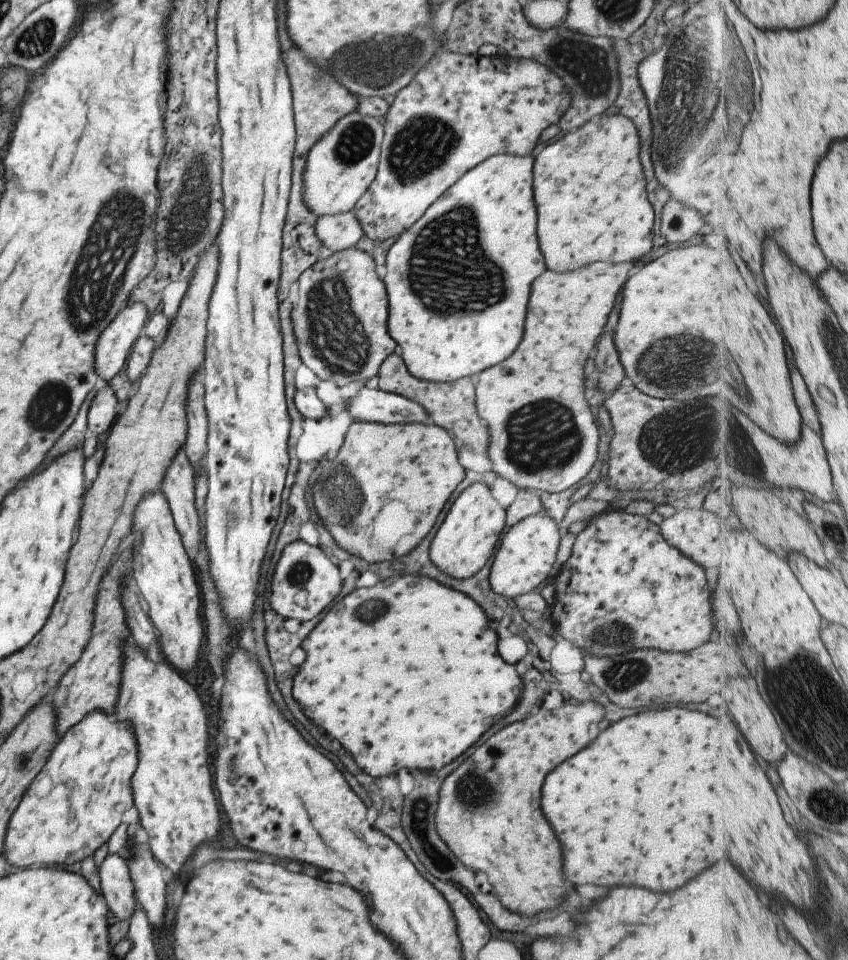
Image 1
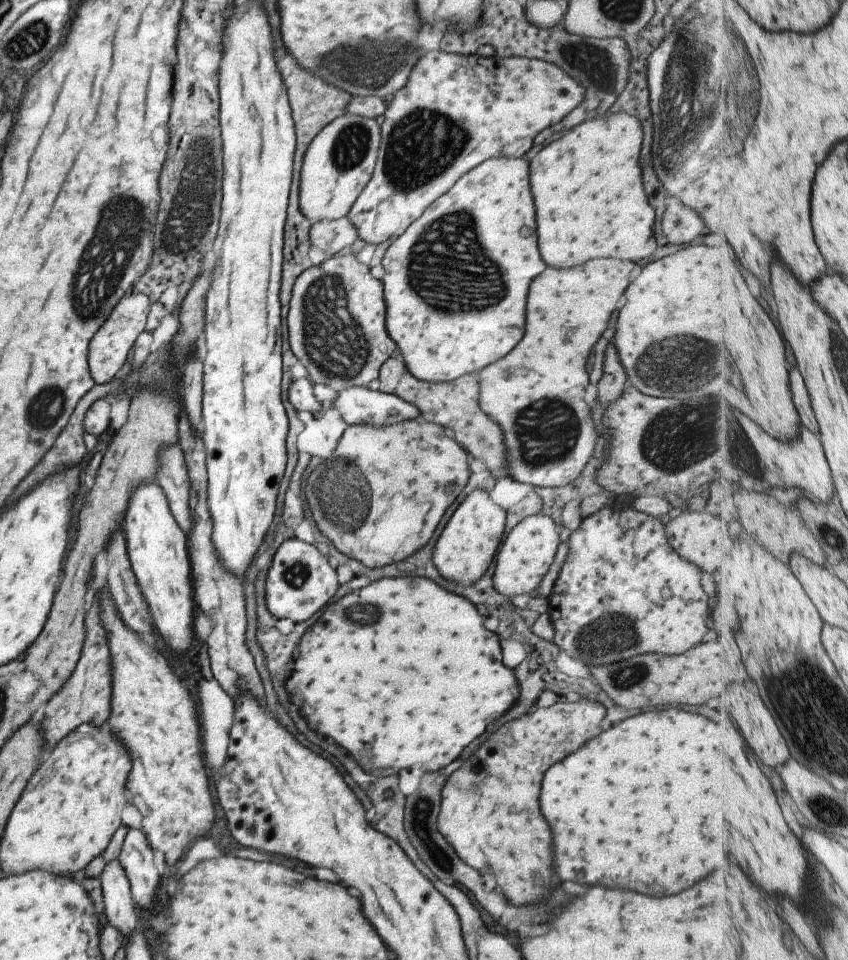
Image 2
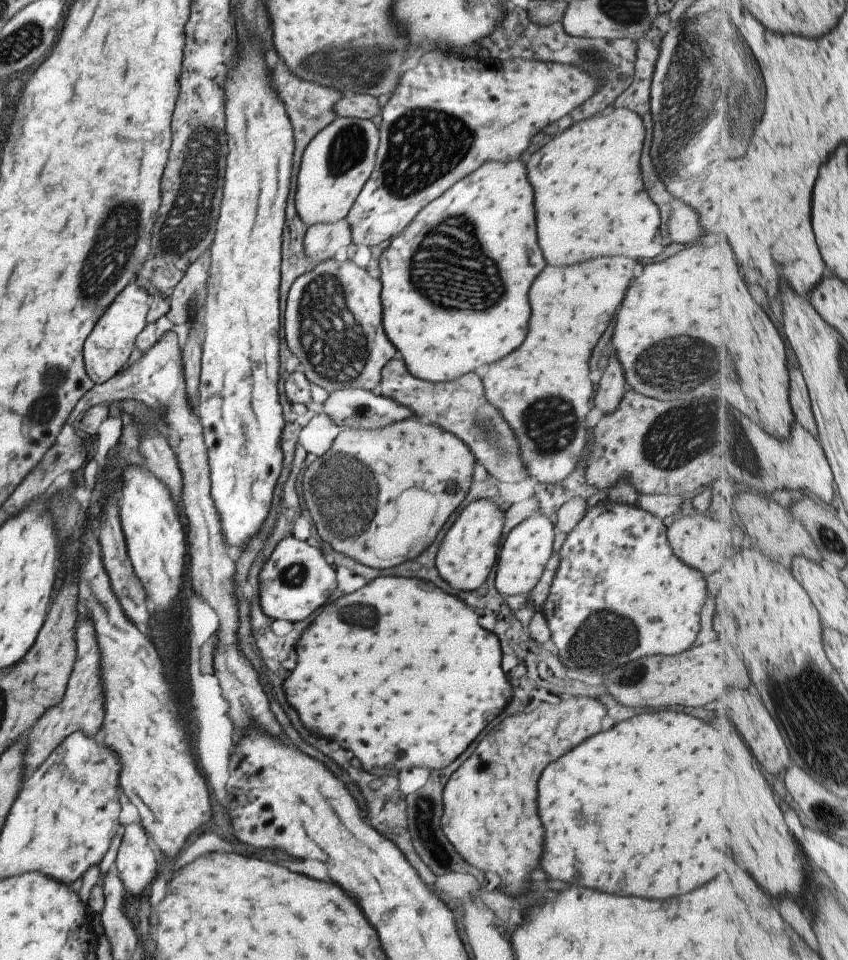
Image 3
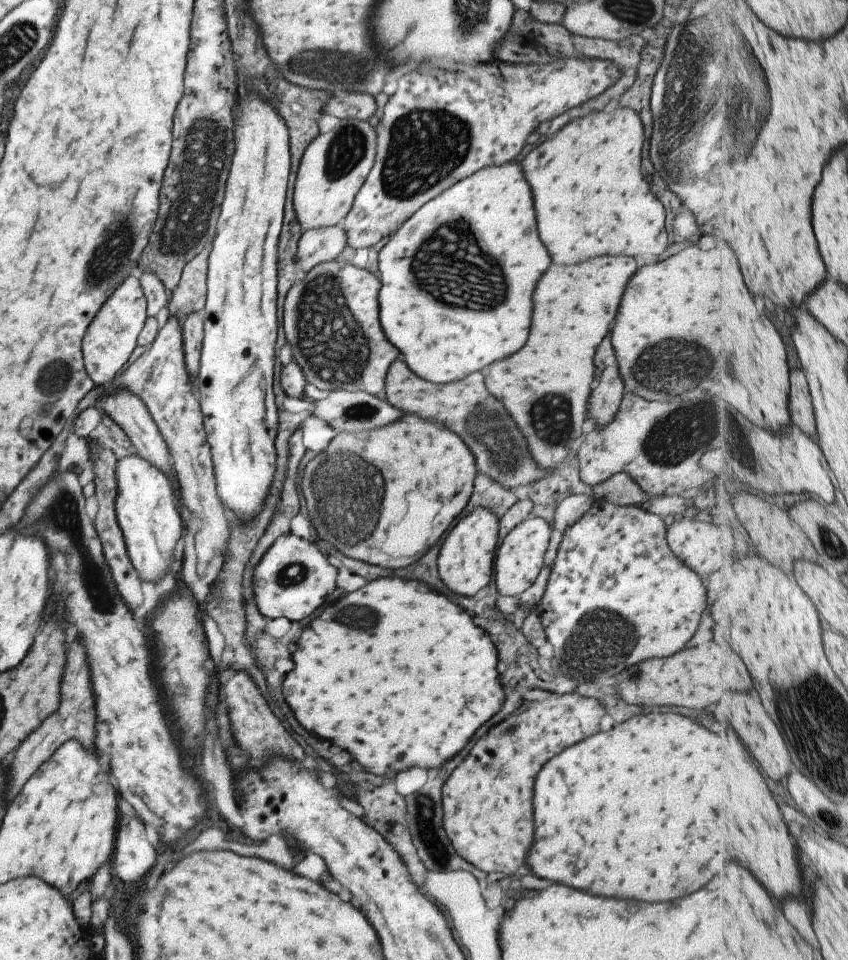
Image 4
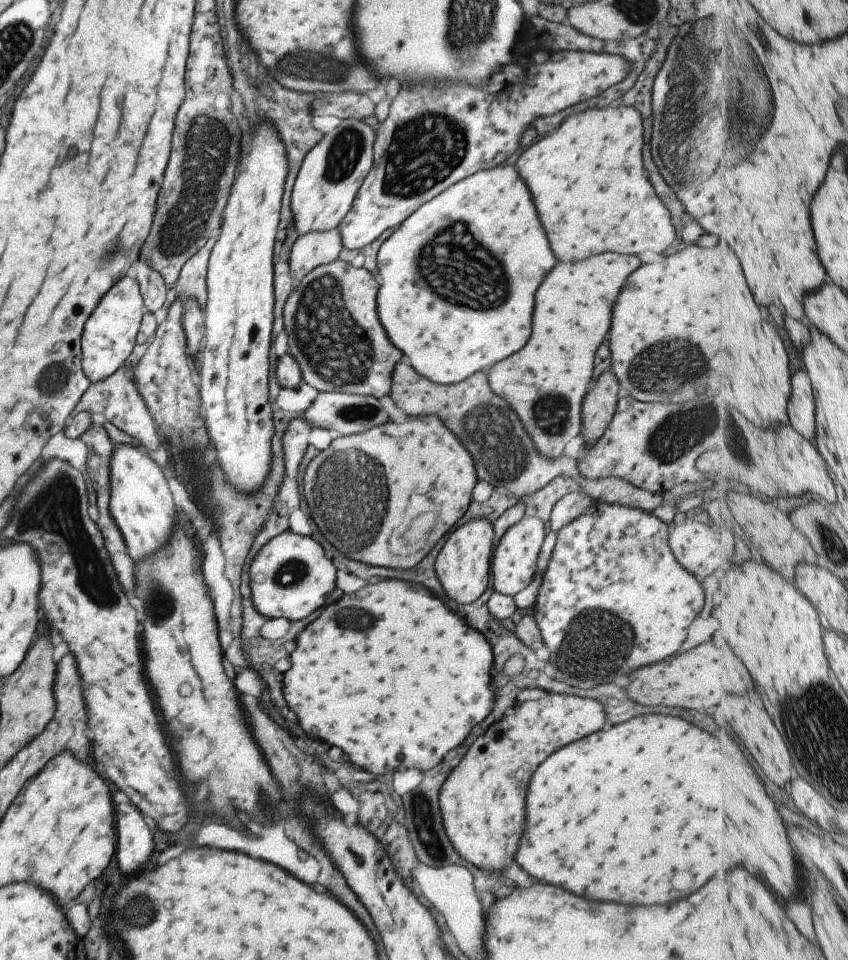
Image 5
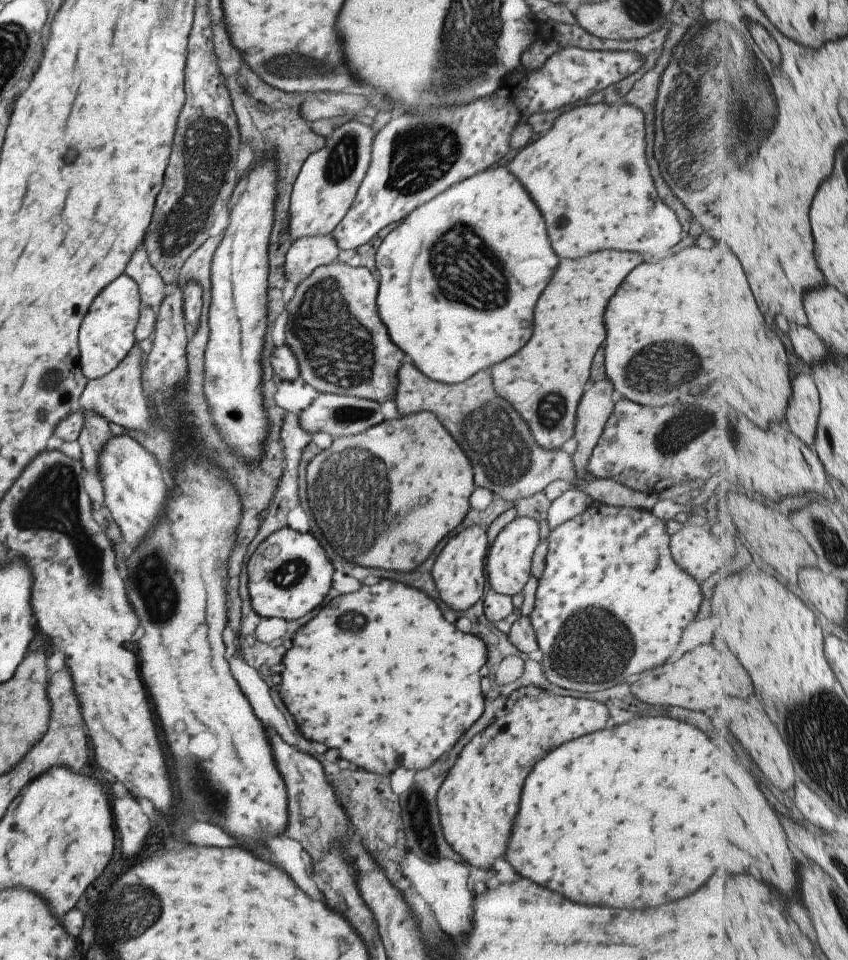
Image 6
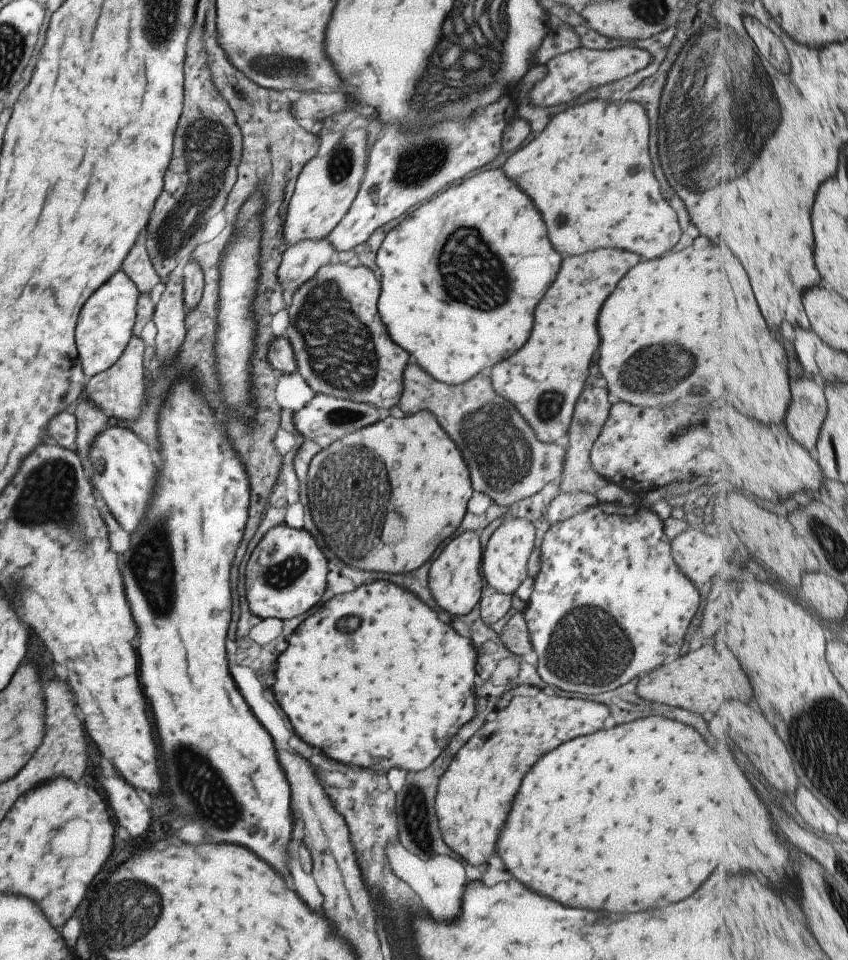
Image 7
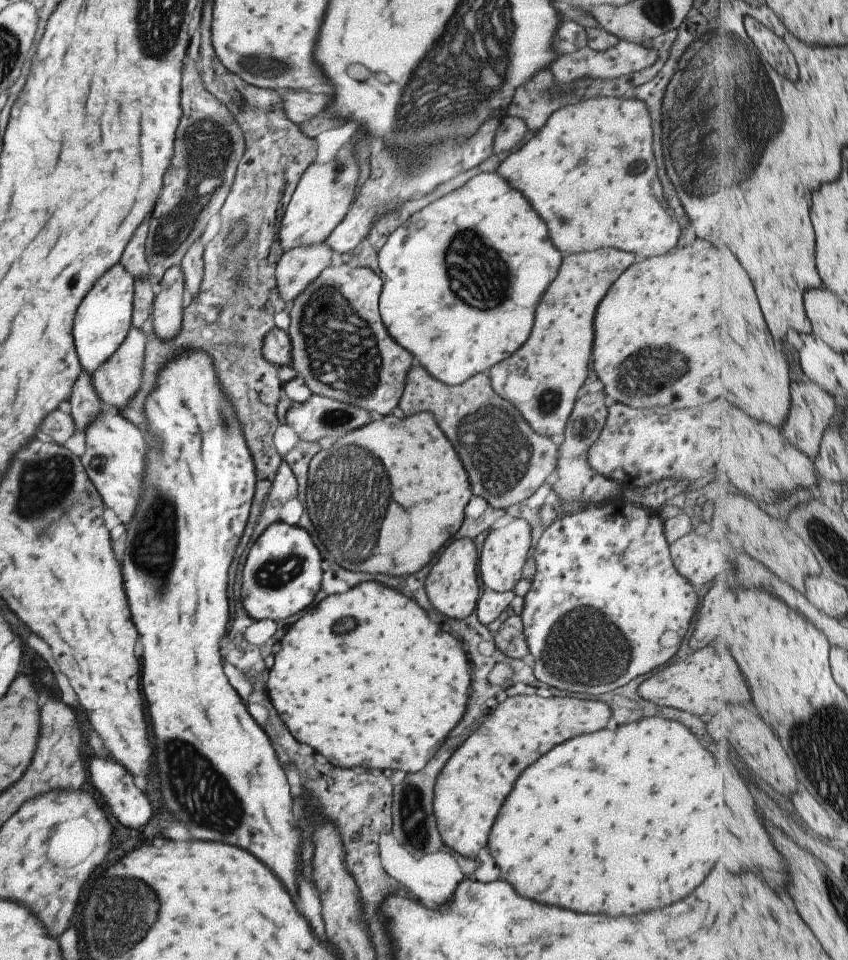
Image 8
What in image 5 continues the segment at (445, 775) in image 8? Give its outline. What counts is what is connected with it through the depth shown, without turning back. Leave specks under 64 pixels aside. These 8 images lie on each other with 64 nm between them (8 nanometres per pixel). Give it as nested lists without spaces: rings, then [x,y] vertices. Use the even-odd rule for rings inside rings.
[[[550,692],[542,700],[524,702],[512,710],[514,714],[508,712],[506,716],[491,724],[484,734],[478,736],[470,750],[464,754],[458,768],[454,768],[454,772],[448,775],[439,790],[439,807],[444,830],[460,858],[474,864],[476,868],[498,872],[512,866],[514,856],[518,852],[526,820],[526,790],[534,770],[562,746],[598,732],[604,726],[604,718],[607,718],[605,708],[593,698],[578,698],[574,695]]]

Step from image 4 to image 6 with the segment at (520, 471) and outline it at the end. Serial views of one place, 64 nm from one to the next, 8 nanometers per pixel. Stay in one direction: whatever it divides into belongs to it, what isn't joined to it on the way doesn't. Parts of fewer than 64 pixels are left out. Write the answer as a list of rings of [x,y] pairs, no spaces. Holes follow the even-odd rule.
[[[405,359],[398,370],[398,390],[394,398],[402,417],[422,411],[433,412],[440,424],[458,440],[474,471],[475,488],[486,488],[503,500],[515,502],[528,498],[555,480],[569,481],[575,488],[582,489],[594,501],[605,505],[622,506],[633,509],[648,509],[655,505],[659,496],[632,490],[612,479],[580,480],[576,476],[572,457],[562,448],[546,450],[534,440],[526,422],[518,416],[514,406],[510,406],[495,390],[491,374],[480,371],[460,384],[444,384],[428,378]]]

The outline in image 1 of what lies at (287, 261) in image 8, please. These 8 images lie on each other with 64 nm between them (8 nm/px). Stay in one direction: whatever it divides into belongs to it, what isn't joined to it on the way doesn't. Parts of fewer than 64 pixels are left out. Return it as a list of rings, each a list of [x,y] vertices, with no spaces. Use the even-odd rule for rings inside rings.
[[[342,212],[336,216],[322,216],[317,218],[314,232],[322,246],[332,252],[354,247],[358,240],[364,236],[360,220],[354,216],[354,212]]]

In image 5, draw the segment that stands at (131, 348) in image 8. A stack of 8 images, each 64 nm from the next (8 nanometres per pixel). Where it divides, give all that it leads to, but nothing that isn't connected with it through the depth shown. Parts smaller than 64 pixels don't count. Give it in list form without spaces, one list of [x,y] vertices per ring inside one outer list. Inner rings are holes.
[[[120,366],[112,376],[98,380],[98,382],[90,382],[88,390],[82,394],[80,402],[74,406],[73,415],[79,412],[91,412],[101,421],[111,422],[116,428],[122,429],[122,432],[126,432],[134,440],[138,440],[142,444],[141,448],[146,452],[154,452],[161,443],[165,445],[144,398],[140,396],[140,392],[136,388],[134,370],[130,366]]]

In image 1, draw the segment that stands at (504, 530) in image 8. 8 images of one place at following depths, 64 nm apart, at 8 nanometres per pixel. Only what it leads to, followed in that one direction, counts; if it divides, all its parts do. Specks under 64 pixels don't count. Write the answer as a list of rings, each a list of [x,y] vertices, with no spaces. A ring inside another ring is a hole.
[[[542,513],[530,515],[507,528],[492,556],[488,578],[492,590],[509,599],[536,590],[548,578],[556,562],[560,536],[557,522]]]

